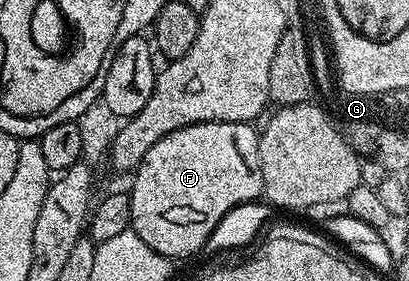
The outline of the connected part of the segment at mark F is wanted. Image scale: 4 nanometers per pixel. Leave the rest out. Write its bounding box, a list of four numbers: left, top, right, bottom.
[129,121,263,259]

